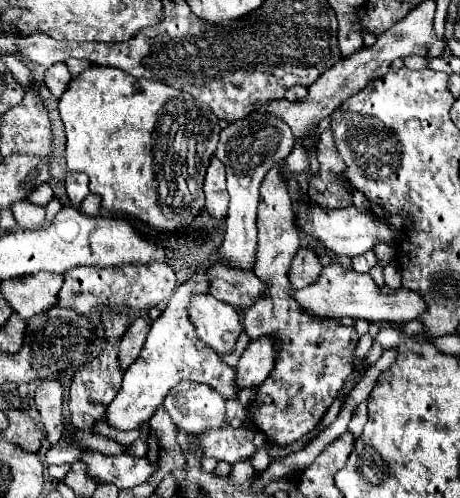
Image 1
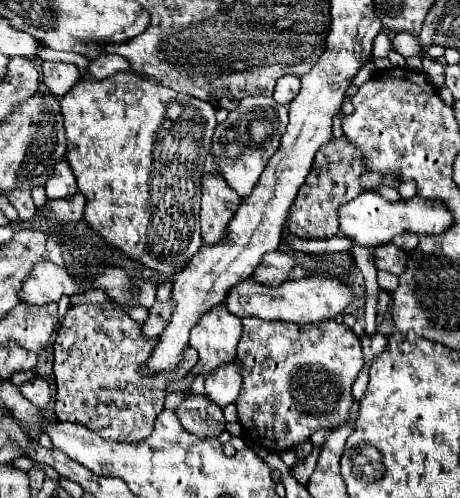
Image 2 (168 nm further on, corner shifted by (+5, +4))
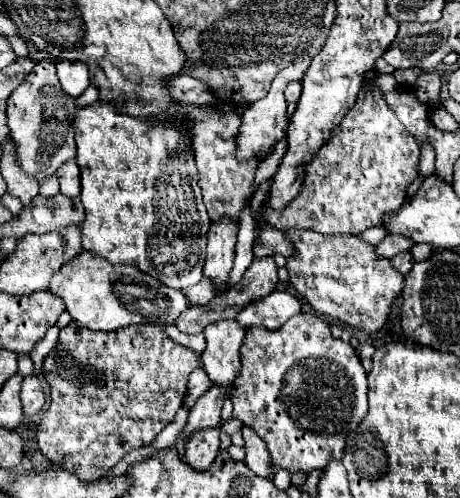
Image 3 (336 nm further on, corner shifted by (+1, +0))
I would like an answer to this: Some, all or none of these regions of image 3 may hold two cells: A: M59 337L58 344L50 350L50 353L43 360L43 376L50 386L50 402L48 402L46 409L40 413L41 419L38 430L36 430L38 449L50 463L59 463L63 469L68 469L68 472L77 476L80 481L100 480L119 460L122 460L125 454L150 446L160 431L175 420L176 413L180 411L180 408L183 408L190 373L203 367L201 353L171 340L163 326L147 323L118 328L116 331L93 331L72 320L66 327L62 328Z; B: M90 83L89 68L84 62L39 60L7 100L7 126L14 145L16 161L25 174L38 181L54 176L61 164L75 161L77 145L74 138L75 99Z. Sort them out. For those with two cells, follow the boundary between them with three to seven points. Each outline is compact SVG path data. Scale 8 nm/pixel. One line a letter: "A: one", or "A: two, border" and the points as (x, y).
A: one
B: two, border (56, 62), (56, 77), (60, 86), (74, 99)

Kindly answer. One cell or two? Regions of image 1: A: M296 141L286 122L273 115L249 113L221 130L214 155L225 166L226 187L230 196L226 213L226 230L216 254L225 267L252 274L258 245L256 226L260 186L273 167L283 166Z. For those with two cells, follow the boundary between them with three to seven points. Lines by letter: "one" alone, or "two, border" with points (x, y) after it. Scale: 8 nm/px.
A: one

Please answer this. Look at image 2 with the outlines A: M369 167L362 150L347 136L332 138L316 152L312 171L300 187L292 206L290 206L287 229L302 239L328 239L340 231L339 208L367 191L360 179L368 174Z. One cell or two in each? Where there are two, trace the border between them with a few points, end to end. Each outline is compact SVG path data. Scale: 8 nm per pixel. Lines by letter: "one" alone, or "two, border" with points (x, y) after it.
A: one

